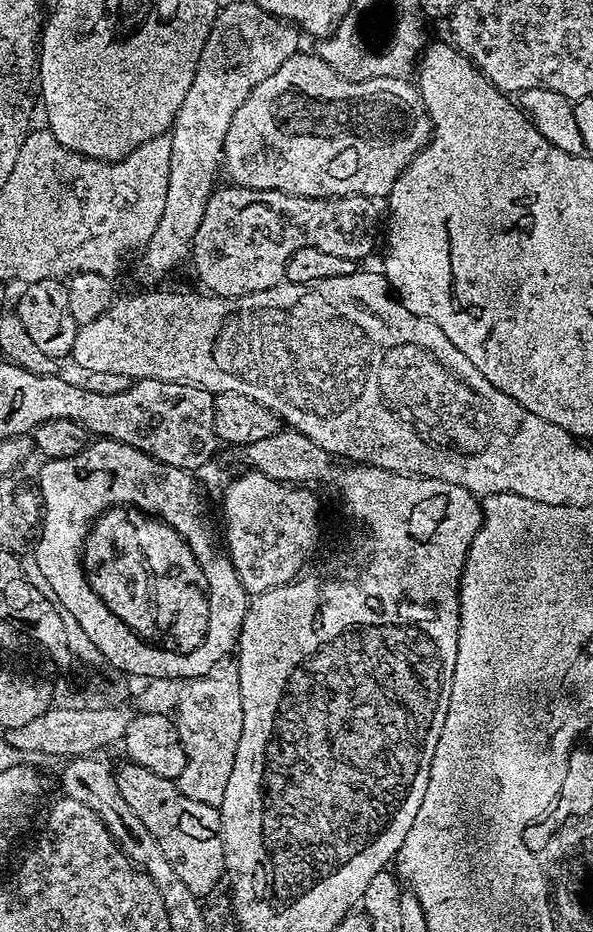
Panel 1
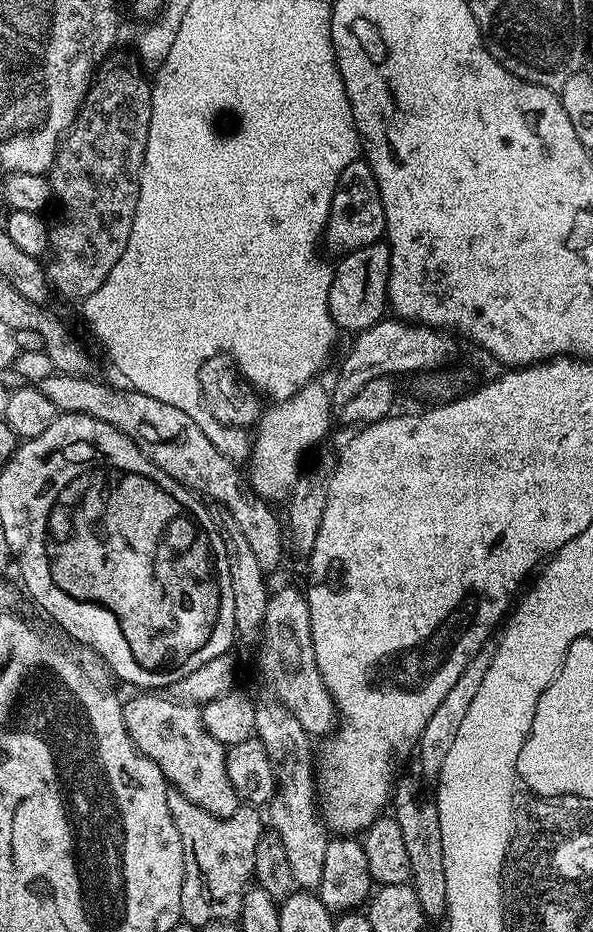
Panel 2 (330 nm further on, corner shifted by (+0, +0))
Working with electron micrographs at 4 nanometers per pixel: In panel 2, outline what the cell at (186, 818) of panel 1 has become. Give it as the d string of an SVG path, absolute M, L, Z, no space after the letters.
M136 694L129 704L123 705L124 725L132 739L132 745L146 758L153 760L162 770L165 780L173 789L176 788L192 804L201 808L201 813L209 816L233 816L242 801L236 795L234 786L228 777L226 770L225 745L219 744L206 730L206 726L200 717L200 708L191 702L185 702L179 698L167 700L164 694Z

